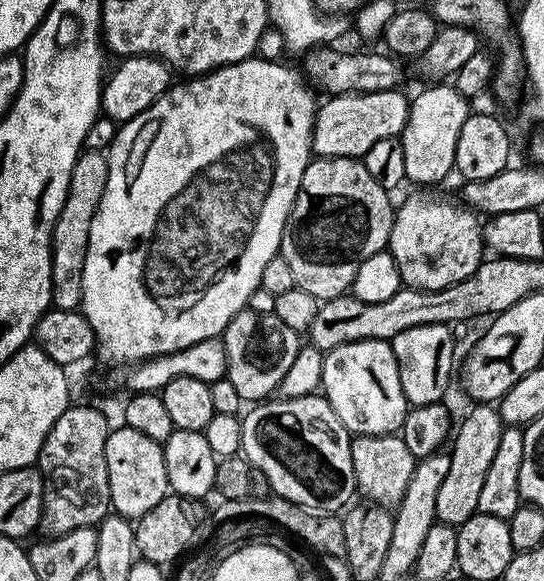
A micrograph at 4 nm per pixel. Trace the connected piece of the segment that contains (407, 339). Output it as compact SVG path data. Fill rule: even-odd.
M427 323L423 327L399 331L399 335L393 337L391 344L395 351L395 363L399 363L399 383L403 383L403 395L410 406L435 403L444 398L449 380L455 377L453 332L448 325Z

